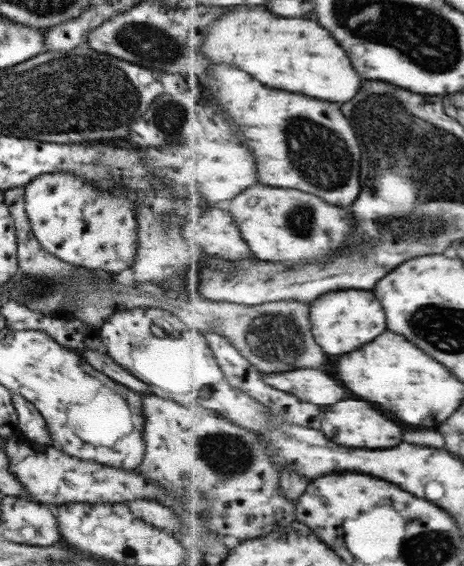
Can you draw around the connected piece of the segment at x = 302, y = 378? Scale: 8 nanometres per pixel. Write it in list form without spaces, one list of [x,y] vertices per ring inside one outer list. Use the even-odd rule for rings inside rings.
[[[298,369],[288,373],[261,372],[261,374],[268,385],[316,405],[334,405],[346,399],[348,395],[346,387],[342,387],[336,379],[318,369]]]

